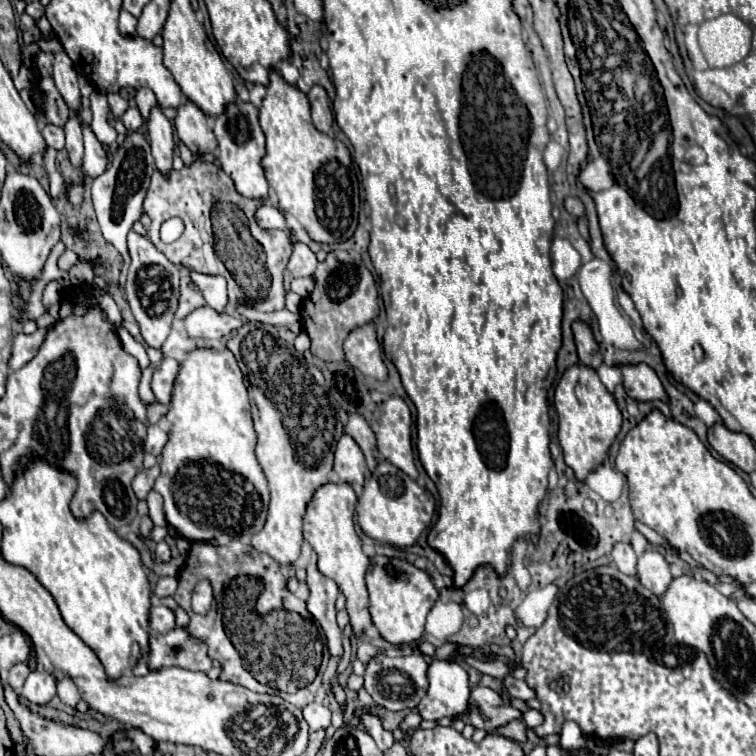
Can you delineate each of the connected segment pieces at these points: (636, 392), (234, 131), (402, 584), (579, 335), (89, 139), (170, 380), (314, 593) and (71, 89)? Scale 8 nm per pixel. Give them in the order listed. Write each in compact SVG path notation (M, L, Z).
M636 364L636 368L620 368L624 374L624 388L630 398L638 402L662 400L668 402L668 396L656 376L656 372L646 364Z
M236 102L226 106L226 112L220 114L214 122L214 134L218 138L218 162L222 170L234 180L236 192L244 198L268 200L268 182L260 166L264 150L264 132L258 124L258 110L248 102Z
M374 556L366 572L366 588L370 594L372 622L384 640L390 644L410 644L422 638L426 616L438 600L438 590L428 572L400 558Z
M574 322L572 324L572 330L574 330L574 340L576 340L576 348L578 348L578 358L580 358L580 364L588 366L588 368L600 368L604 358L602 358L602 352L592 336L592 330L588 328L588 324L584 322Z
M78 116L78 122L82 126L84 132L84 174L90 178L100 176L100 172L104 172L106 164L108 164L108 154L102 148L102 144L98 142L98 138L94 136L92 128Z
M164 358L162 366L158 370L154 370L152 390L154 390L156 400L166 404L166 406L170 404L172 390L174 390L174 380L176 380L178 370L180 370L180 362L174 360L174 358Z
M316 554L310 556L306 574L308 574L306 584L310 588L310 598L306 602L306 608L320 622L322 630L326 632L330 654L342 656L342 632L336 624L336 608L334 608L338 588L336 588L336 584L332 584L332 580L328 580L326 576L320 576L320 572L316 572Z
M66 54L54 58L54 82L56 82L56 88L60 90L60 94L64 96L68 108L78 116L80 106L82 106L80 88L78 88L74 64Z

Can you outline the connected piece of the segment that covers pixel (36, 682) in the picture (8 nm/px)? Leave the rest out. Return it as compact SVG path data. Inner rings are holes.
M42 668L34 670L28 674L28 678L24 682L22 696L32 704L44 706L56 696L56 680Z

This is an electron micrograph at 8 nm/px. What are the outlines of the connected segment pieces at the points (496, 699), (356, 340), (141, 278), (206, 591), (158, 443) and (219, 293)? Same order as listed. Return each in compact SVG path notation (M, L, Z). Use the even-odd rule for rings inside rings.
M484 686L472 688L472 708L470 716L466 718L472 726L484 728L486 732L494 732L498 726L514 718L522 718L522 712L512 708L508 700L504 700L500 694Z
M366 324L364 328L356 328L354 332L350 332L348 340L344 342L344 352L350 366L358 368L364 376L374 380L388 378L388 368L382 360L374 324Z
M136 232L128 234L128 250L130 250L132 262L126 278L126 298L140 326L140 334L146 346L152 346L158 350L170 334L170 326L178 306L180 268L176 268L176 264L172 264L162 252L158 252L148 238L138 236Z
M202 580L192 594L192 610L198 614L204 614L208 612L210 604L212 604L212 586L208 584L208 580Z
M150 424L148 426L148 436L146 436L146 442L144 442L144 450L154 454L154 456L160 456L166 442L168 442L168 434L164 430L160 430L158 424Z
M190 272L190 278L204 294L204 300L208 302L208 306L214 308L218 314L222 314L226 308L226 302L228 302L226 280L222 276L206 276L206 274L198 274L198 272Z

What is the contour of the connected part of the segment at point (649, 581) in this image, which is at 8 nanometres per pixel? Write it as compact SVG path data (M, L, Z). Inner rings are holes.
M650 550L638 558L638 580L656 596L662 596L666 592L672 582L672 574L662 552Z

